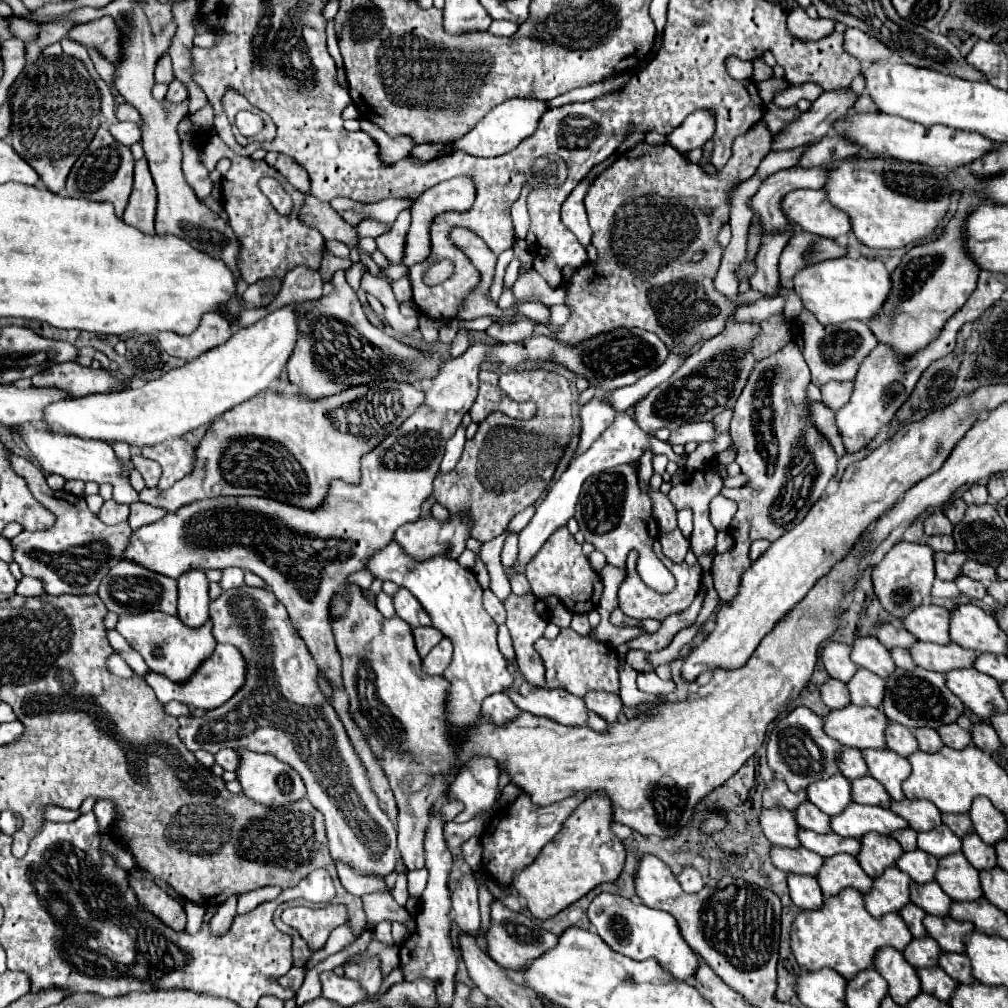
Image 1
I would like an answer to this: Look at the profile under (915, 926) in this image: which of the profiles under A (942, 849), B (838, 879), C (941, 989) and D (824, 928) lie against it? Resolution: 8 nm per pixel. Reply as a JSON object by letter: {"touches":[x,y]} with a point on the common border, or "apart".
{"A":"apart","B":"apart","C":"apart","D":{"touches":[906,925]}}

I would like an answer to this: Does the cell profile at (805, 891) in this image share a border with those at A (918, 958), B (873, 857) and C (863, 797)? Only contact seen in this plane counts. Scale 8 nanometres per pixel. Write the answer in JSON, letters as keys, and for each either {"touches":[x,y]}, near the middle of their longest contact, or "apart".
{"A":"apart","B":"apart","C":"apart"}

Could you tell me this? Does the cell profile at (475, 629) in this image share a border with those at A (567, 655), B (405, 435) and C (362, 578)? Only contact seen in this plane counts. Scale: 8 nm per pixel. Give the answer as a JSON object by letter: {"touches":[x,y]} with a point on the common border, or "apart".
{"A":"apart","B":{"touches":[374,551]},"C":{"touches":[370,572]}}

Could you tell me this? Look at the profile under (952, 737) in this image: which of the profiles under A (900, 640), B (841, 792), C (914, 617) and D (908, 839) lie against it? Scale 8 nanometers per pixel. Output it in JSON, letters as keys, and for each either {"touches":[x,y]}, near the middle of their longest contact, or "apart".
{"A":"apart","B":"apart","C":"apart","D":"apart"}

